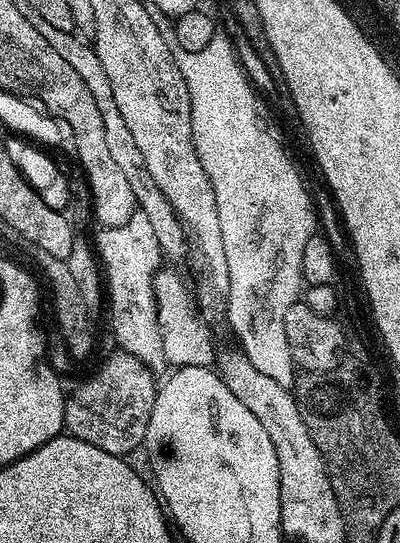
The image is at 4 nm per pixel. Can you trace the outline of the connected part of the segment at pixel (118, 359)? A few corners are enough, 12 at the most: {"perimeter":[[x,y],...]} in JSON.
{"perimeter":[[122,350],[65,398],[64,431],[128,457],[158,379]]}

